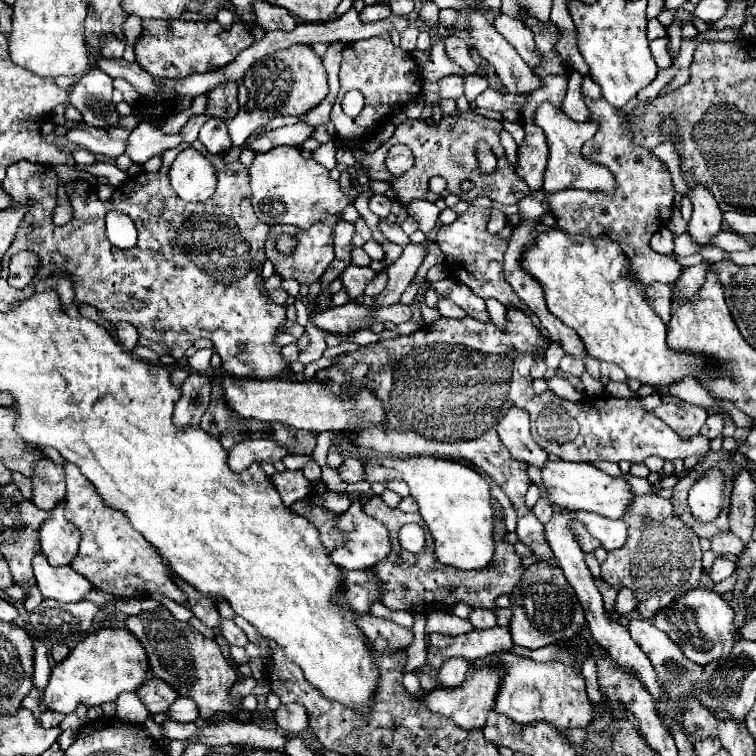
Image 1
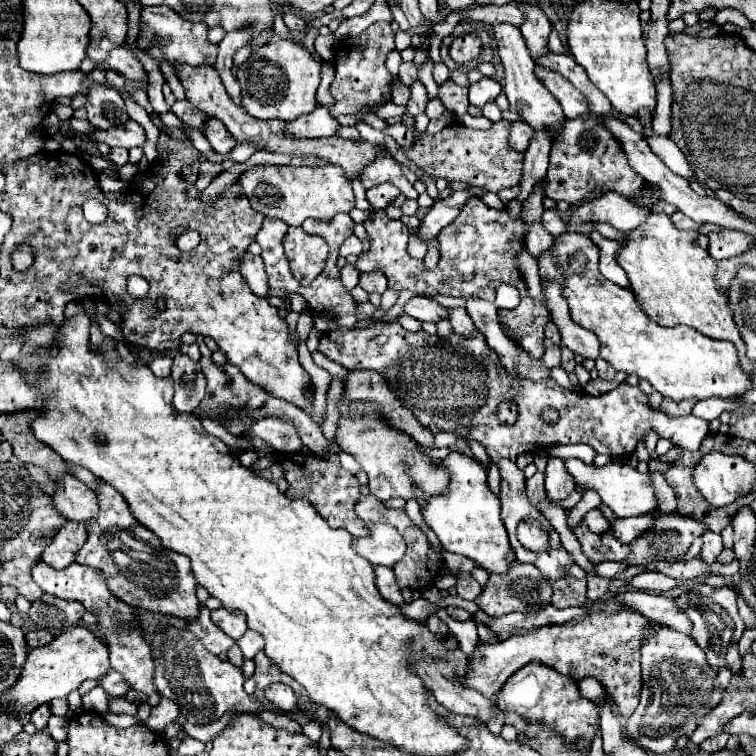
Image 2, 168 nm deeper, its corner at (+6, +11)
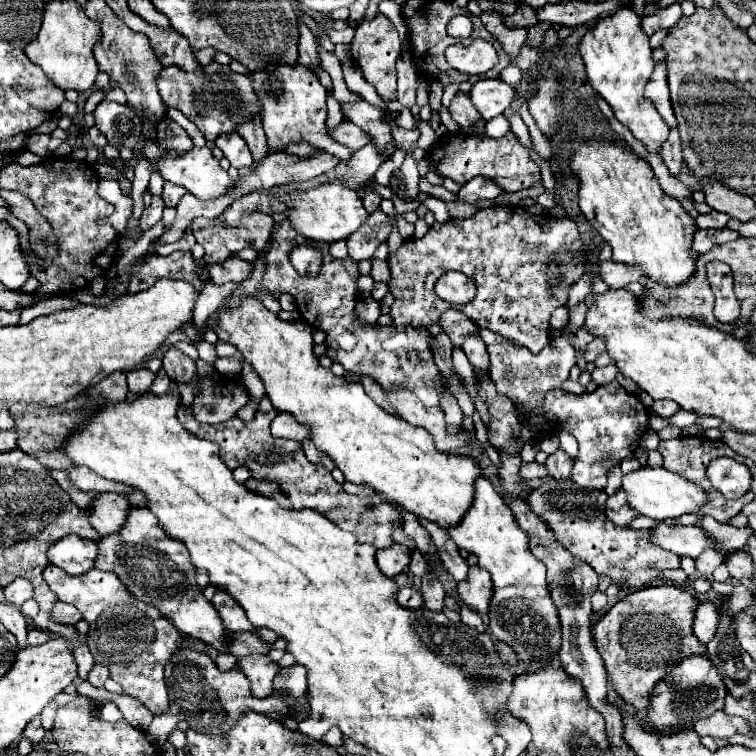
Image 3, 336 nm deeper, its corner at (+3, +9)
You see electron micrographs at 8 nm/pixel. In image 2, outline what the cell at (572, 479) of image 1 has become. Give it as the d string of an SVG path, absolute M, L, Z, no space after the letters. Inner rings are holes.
M566 459L568 473L584 485L590 485L590 489L598 491L602 497L602 503L608 505L616 517L638 517L638 515L650 515L658 509L658 497L654 493L654 483L650 473L640 473L638 469L626 465L626 463L608 463L604 467L586 465L580 459Z

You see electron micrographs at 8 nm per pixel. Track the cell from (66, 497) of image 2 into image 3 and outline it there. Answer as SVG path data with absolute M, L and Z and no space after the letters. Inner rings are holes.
M99 493L91 501L89 511L93 511L93 513L89 515L89 523L99 535L107 535L111 531L117 531L123 525L123 519L127 517L129 509L131 507L129 507L125 495Z

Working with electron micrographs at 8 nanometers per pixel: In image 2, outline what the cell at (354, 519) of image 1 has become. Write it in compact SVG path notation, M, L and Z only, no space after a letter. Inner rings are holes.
M368 523L370 537L356 539L354 549L358 555L368 559L372 565L394 567L396 561L404 557L406 543L402 535L386 523Z

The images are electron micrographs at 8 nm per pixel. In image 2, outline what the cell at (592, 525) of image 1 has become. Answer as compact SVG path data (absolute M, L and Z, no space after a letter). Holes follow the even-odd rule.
M628 517L628 519L616 519L610 523L610 529L616 533L616 537L624 543L632 543L634 537L648 533L652 529L652 517Z

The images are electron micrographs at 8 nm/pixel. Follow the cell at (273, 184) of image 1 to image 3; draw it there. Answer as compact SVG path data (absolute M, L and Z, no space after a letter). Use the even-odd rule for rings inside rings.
M335 179L331 183L323 183L323 185L313 187L313 189L285 191L281 187L271 187L265 191L247 193L247 195L235 199L235 203L231 207L227 207L227 211L221 215L221 219L227 225L239 225L241 213L253 213L253 211L261 211L267 215L283 213L291 221L291 225L297 233L301 233L309 239L327 241L327 243L347 239L361 223L365 223L365 219L369 215L363 207L363 201L357 197L357 193L353 189L349 189L341 179Z

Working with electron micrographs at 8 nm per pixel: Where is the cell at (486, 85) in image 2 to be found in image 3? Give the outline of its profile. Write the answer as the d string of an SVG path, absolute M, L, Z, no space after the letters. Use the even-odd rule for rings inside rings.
M479 79L471 89L471 103L485 121L503 115L513 103L513 87L499 79Z

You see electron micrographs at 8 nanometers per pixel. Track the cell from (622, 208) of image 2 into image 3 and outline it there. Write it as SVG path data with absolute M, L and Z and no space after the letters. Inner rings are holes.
M495 205L495 207L479 209L473 217L467 217L467 219L449 219L449 221L445 221L445 223L433 223L433 227L429 229L429 233L427 233L425 237L407 239L403 241L403 245L401 245L395 253L389 253L389 259L387 259L389 269L391 269L389 289L391 289L393 297L395 297L395 301L393 301L391 309L389 309L389 315L391 315L395 327L429 327L429 325L437 323L439 315L441 315L443 311L447 311L449 307L455 307L455 305L451 305L451 303L447 303L447 301L443 301L443 299L439 299L439 297L435 295L435 283L437 283L437 279L439 279L443 273L447 273L447 271L461 271L461 273L465 273L467 277L471 277L473 283L477 285L477 295L475 295L475 299L473 299L471 303L465 305L465 315L467 315L469 319L473 319L473 323L477 323L479 327L487 327L487 329L495 331L497 335L513 341L513 343L517 343L517 345L529 347L531 353L539 353L539 351L549 343L549 317L551 317L551 313L553 313L557 307L561 307L561 305L567 303L569 287L585 273L583 261L571 257L571 255L569 255L571 251L583 251L583 243L581 243L581 239L579 239L577 223L575 223L573 219L569 219L569 217L551 217L551 215L543 215L543 213L535 215L535 213L529 213L529 211L527 211L525 207L521 207L521 205L519 205L519 207L517 207L517 205L503 205L503 207L501 207L501 205ZM549 255L555 255L555 257L557 257L557 261L559 261L559 271L561 271L561 281L559 281L559 285L557 285L555 289L549 289L549 287L547 287L547 257L549 257Z

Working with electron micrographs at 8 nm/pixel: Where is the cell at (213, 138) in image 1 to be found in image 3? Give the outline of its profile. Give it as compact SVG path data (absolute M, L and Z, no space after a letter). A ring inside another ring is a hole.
M223 133L215 139L215 145L223 151L223 155L231 163L231 167L243 169L243 167L253 165L251 151L239 133Z

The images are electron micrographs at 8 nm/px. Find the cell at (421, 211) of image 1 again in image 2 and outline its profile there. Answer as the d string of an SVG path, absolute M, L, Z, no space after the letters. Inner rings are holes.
M378 155L370 167L366 167L362 171L362 185L366 189L380 185L380 183L392 183L400 189L400 193L404 193L408 199L418 199L416 189L412 187L412 183L402 175L400 165L394 161L392 155Z

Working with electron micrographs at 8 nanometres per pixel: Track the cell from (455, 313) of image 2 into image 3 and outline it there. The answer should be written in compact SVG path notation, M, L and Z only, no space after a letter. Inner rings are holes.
M467 335L465 343L463 343L463 351L465 351L469 363L475 367L475 371L487 371L489 355L487 355L487 347L479 335Z

